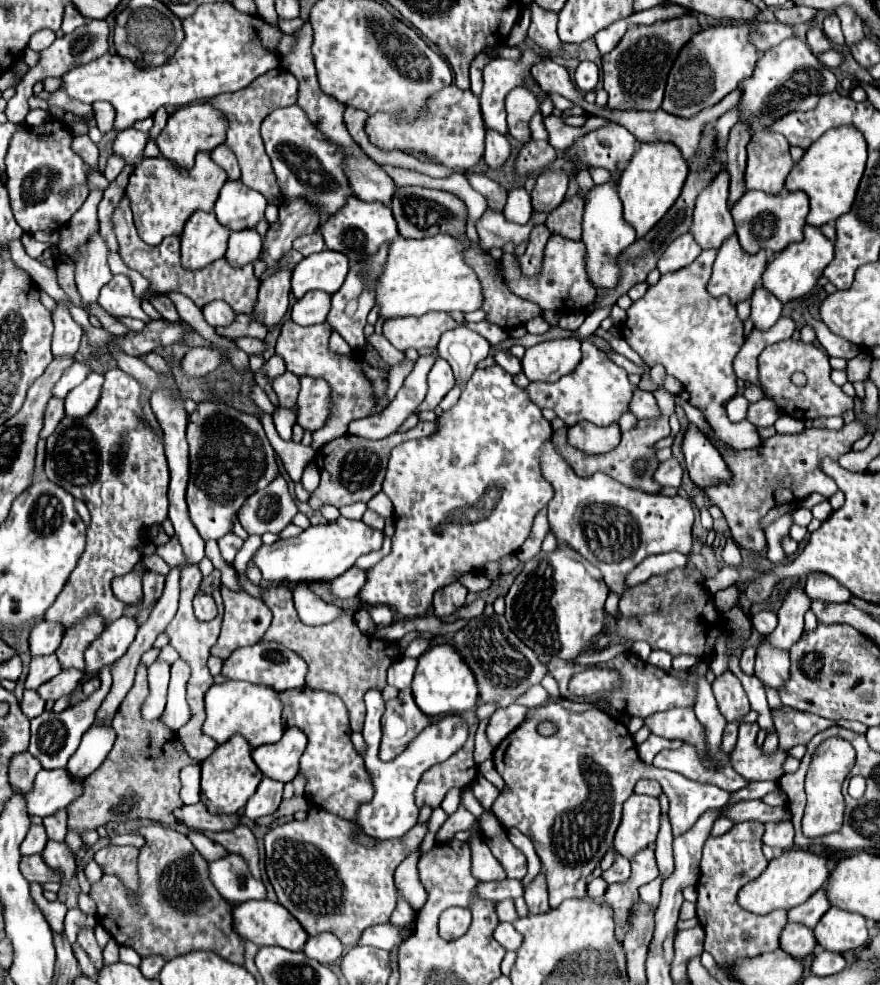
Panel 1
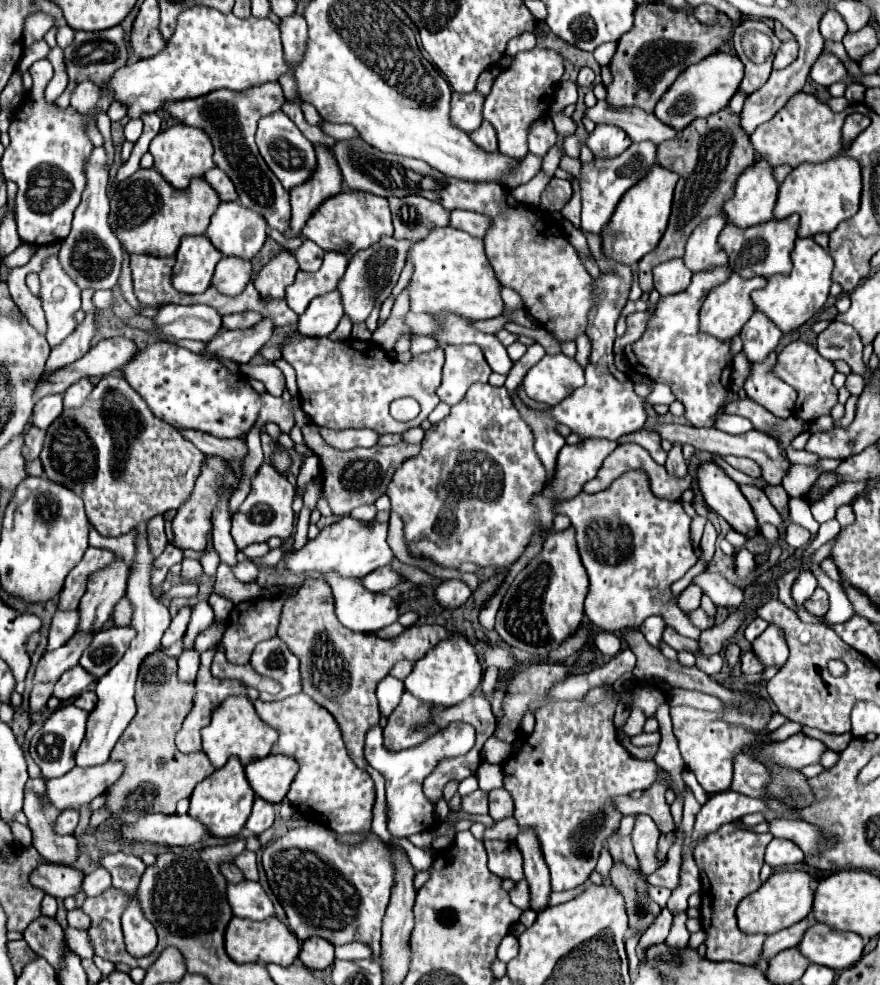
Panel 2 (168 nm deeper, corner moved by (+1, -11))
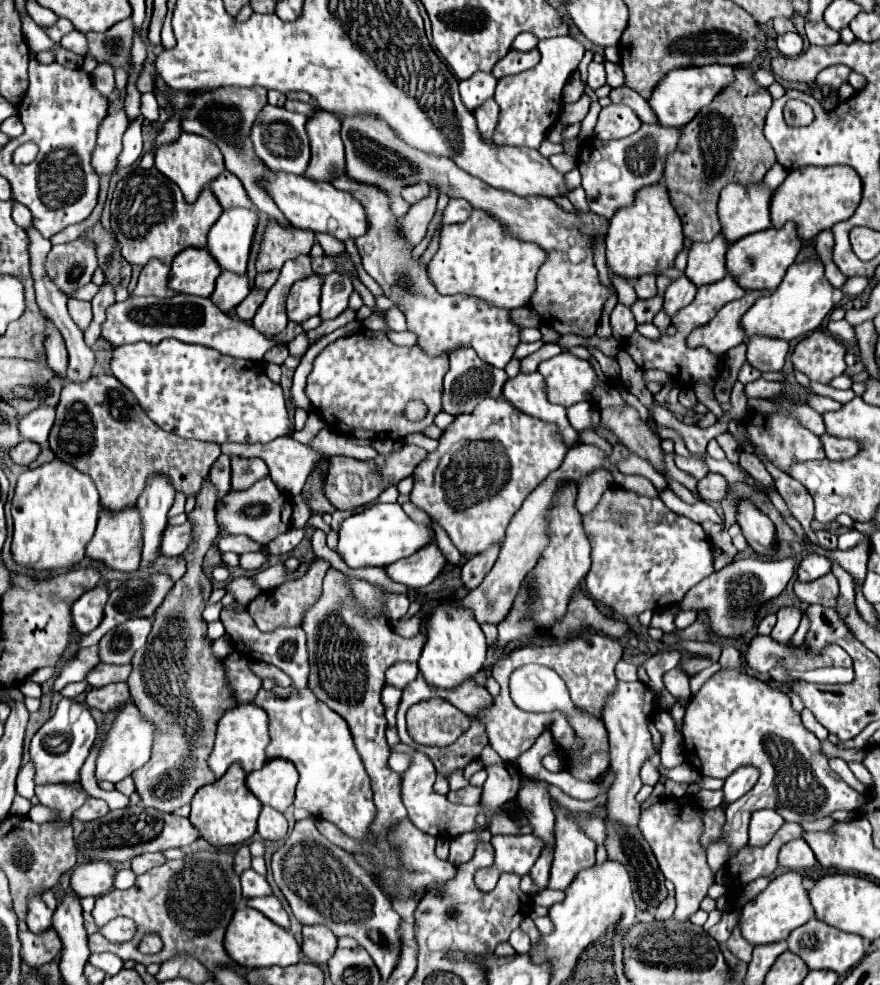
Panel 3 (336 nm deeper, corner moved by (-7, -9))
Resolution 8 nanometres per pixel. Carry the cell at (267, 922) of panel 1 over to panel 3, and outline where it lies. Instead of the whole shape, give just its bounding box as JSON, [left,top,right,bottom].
[224,906,300,968]

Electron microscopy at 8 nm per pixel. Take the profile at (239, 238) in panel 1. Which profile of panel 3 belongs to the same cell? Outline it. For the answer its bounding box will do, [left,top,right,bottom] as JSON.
[210,272,250,312]

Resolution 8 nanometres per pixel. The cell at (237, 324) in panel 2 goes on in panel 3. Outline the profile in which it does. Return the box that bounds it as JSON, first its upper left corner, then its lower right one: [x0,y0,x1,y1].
[236,286,266,322]

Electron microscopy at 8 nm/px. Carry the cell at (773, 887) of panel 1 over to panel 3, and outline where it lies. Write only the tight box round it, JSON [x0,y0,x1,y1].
[740,872,814,944]

